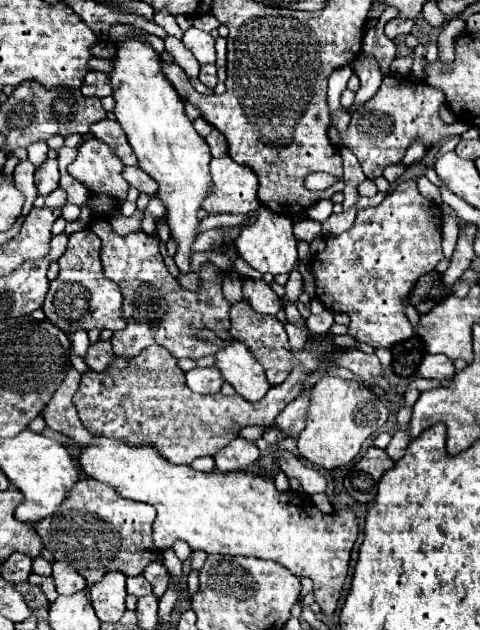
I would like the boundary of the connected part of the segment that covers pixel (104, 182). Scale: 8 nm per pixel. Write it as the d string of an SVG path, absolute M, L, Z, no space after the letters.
M94 137L84 139L78 145L78 155L68 165L68 173L90 193L114 197L120 205L126 201L126 193L130 187L122 179L122 169L122 161L110 151L110 147Z

